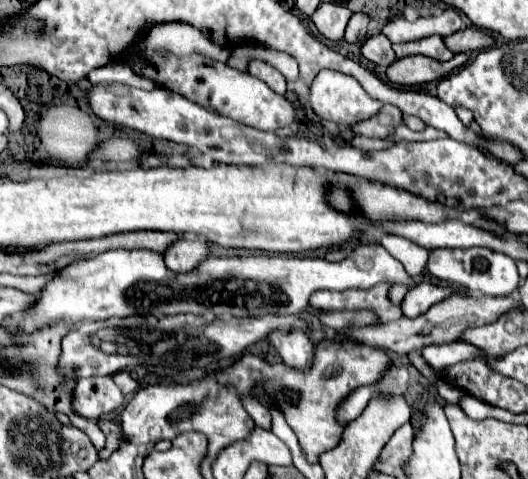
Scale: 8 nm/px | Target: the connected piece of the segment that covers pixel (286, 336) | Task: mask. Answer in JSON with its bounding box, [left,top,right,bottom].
[268,329,314,369]

